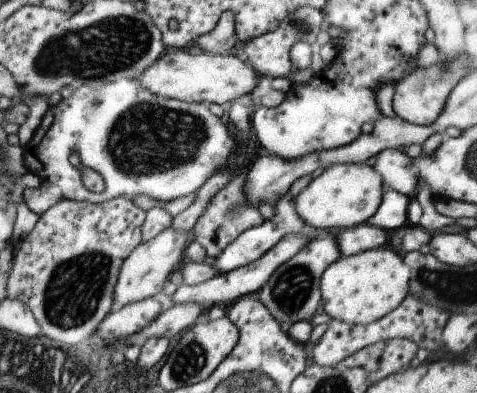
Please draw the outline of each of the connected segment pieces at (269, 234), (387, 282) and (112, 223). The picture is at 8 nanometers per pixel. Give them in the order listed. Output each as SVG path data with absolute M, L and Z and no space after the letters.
M305 175L300 179L297 179L292 186L290 186L289 192L281 196L281 198L274 204L274 215L269 220L263 220L262 224L258 227L246 230L243 234L240 234L231 244L228 244L227 248L223 249L223 252L214 260L212 265L217 273L216 276L228 275L235 269L250 265L254 263L258 258L266 255L278 242L291 233L301 232L306 224L298 217L295 210L295 198L310 182L313 180L312 176Z
M376 248L352 257L341 257L326 268L319 288L324 313L328 314L330 320L337 319L348 325L370 325L402 305L409 294L409 283L410 270L404 265L403 259L392 250Z
M122 197L98 203L60 200L40 216L36 227L26 238L14 241L14 261L7 283L7 298L21 301L32 312L40 326L41 335L68 345L91 341L114 306L114 286L124 260L143 243L142 228L146 214L132 201Z

